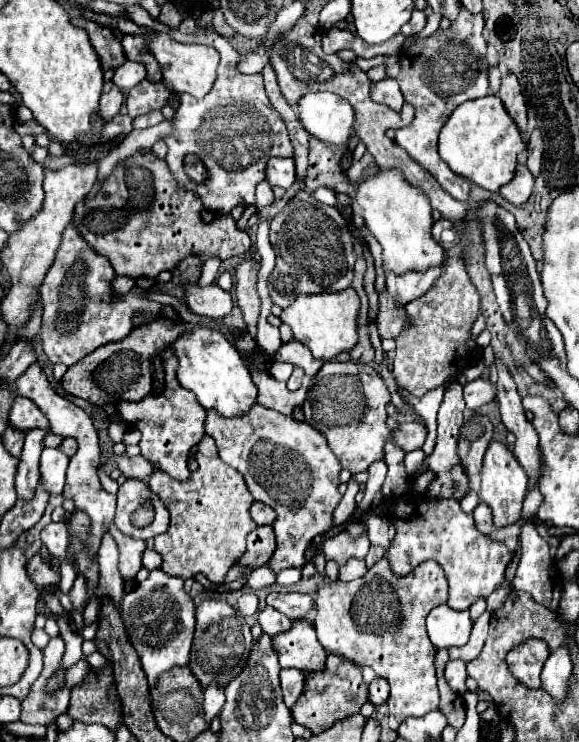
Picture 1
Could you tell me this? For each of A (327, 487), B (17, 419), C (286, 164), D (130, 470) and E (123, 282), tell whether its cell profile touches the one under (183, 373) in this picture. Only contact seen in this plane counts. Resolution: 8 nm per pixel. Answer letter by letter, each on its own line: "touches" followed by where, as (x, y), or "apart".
A: touches (232, 416)
B: apart
C: apart
D: apart
E: apart

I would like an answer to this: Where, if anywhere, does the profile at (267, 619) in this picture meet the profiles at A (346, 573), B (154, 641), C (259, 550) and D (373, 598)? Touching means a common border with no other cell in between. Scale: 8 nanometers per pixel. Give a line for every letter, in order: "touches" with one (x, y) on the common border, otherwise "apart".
A: apart
B: apart
C: apart
D: apart

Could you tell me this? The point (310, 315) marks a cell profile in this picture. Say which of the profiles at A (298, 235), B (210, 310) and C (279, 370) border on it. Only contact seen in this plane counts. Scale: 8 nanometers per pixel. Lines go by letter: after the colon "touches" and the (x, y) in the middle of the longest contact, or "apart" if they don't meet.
A: touches (315, 293)
B: apart
C: apart

